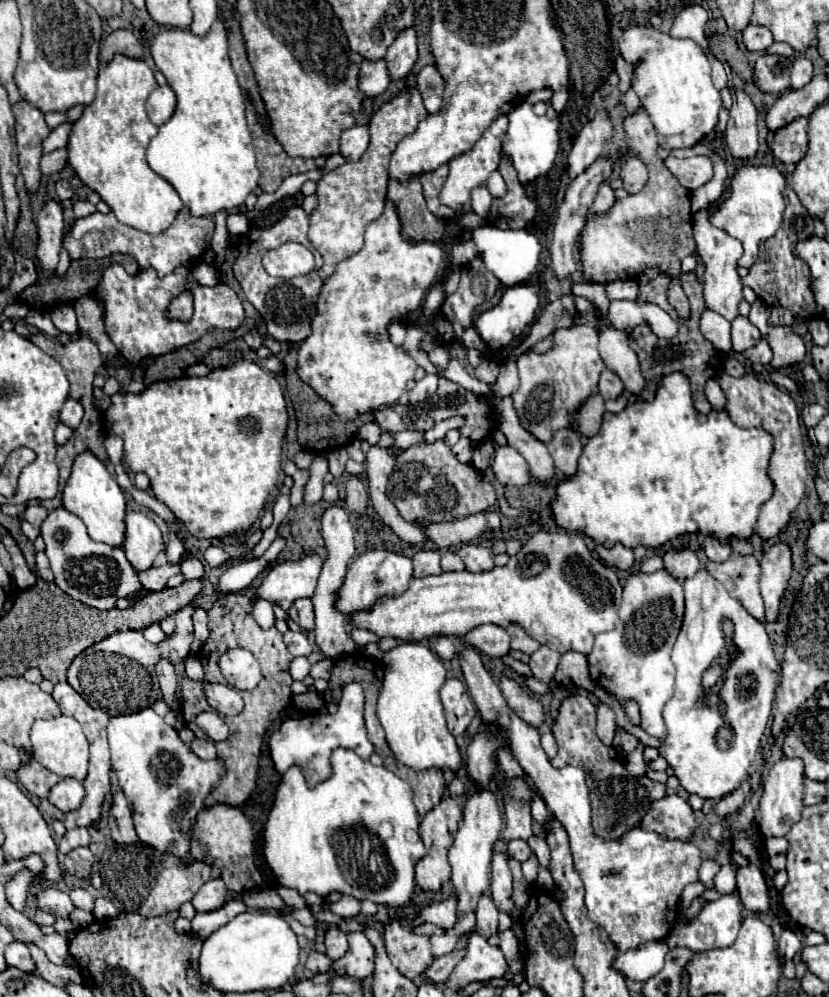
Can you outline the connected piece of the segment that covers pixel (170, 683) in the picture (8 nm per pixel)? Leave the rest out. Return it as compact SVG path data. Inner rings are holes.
M158 659L158 665L156 665L156 675L158 675L158 681L160 681L160 689L162 689L162 699L166 701L168 707L172 709L178 709L180 703L178 703L178 697L176 697L176 687L178 687L178 677L176 677L176 671L174 671L174 665L168 661L168 659Z

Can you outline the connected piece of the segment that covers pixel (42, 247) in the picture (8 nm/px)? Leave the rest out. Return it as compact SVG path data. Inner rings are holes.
M48 201L38 215L38 261L44 271L54 273L58 265L58 253L62 247L62 207L58 201Z

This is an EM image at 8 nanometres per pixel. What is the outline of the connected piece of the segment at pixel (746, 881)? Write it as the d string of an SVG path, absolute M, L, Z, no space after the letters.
M754 863L746 867L738 867L736 879L738 879L738 895L742 905L754 913L768 911L768 887L760 869Z

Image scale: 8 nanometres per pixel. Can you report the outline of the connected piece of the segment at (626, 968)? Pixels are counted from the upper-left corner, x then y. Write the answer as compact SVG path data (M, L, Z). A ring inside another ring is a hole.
M646 941L646 945L620 953L614 961L614 967L628 979L646 981L662 969L666 953L666 941Z

